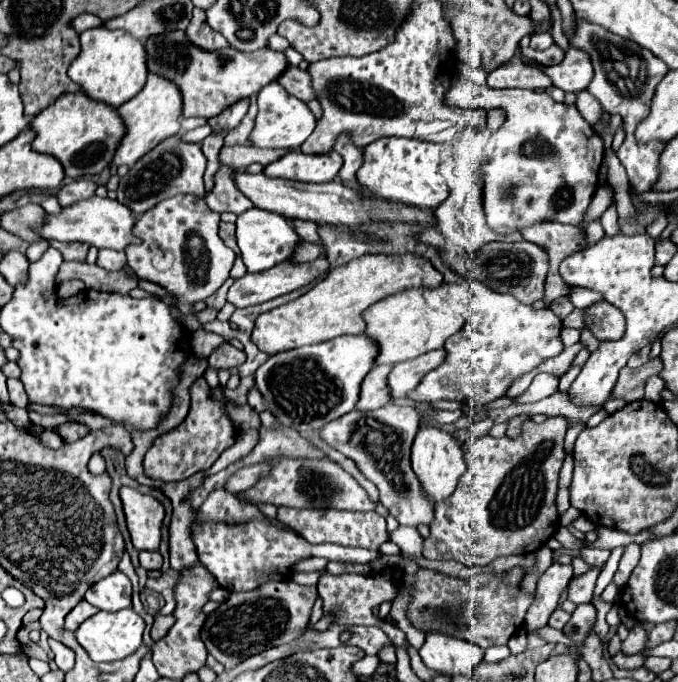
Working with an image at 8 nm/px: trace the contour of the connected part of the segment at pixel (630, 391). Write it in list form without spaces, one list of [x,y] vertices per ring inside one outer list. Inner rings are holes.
[[[661,359],[647,361],[639,369],[623,367],[619,371],[619,379],[611,391],[611,399],[623,399],[627,403],[643,399],[643,383],[649,375],[657,375],[661,371]]]

